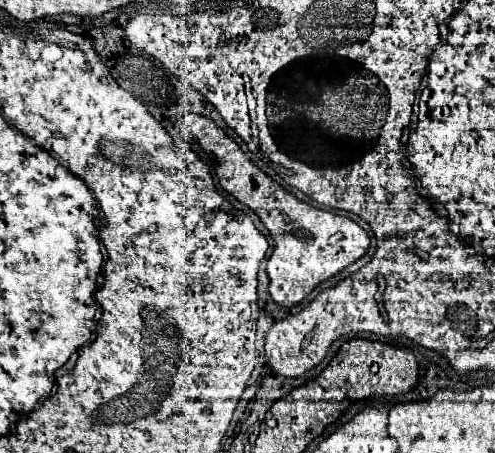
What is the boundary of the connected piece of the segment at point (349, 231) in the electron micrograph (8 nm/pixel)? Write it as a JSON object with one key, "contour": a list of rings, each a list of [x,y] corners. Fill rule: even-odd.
{"contour":[[[186,114],[184,118],[190,118],[190,122],[184,126],[184,134],[196,140],[204,152],[214,154],[220,186],[246,208],[256,212],[270,232],[274,250],[268,260],[269,293],[278,306],[298,306],[320,282],[334,278],[368,252],[370,236],[348,216],[312,208],[310,204],[296,200],[288,190],[278,186],[260,168],[256,168],[248,154],[242,152],[240,146],[228,138],[210,118],[198,114]]]}

